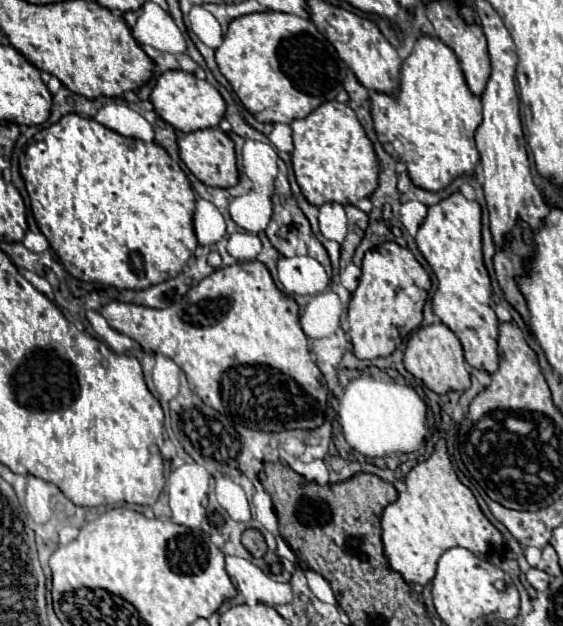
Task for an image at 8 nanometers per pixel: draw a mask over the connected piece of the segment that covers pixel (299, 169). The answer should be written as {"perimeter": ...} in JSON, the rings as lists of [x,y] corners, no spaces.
{"perimeter":[[[326,101],[314,113],[292,123],[294,151],[292,167],[304,197],[312,205],[330,201],[342,205],[356,205],[360,199],[370,197],[378,185],[378,157],[372,141],[366,137],[356,113],[346,103]]]}

